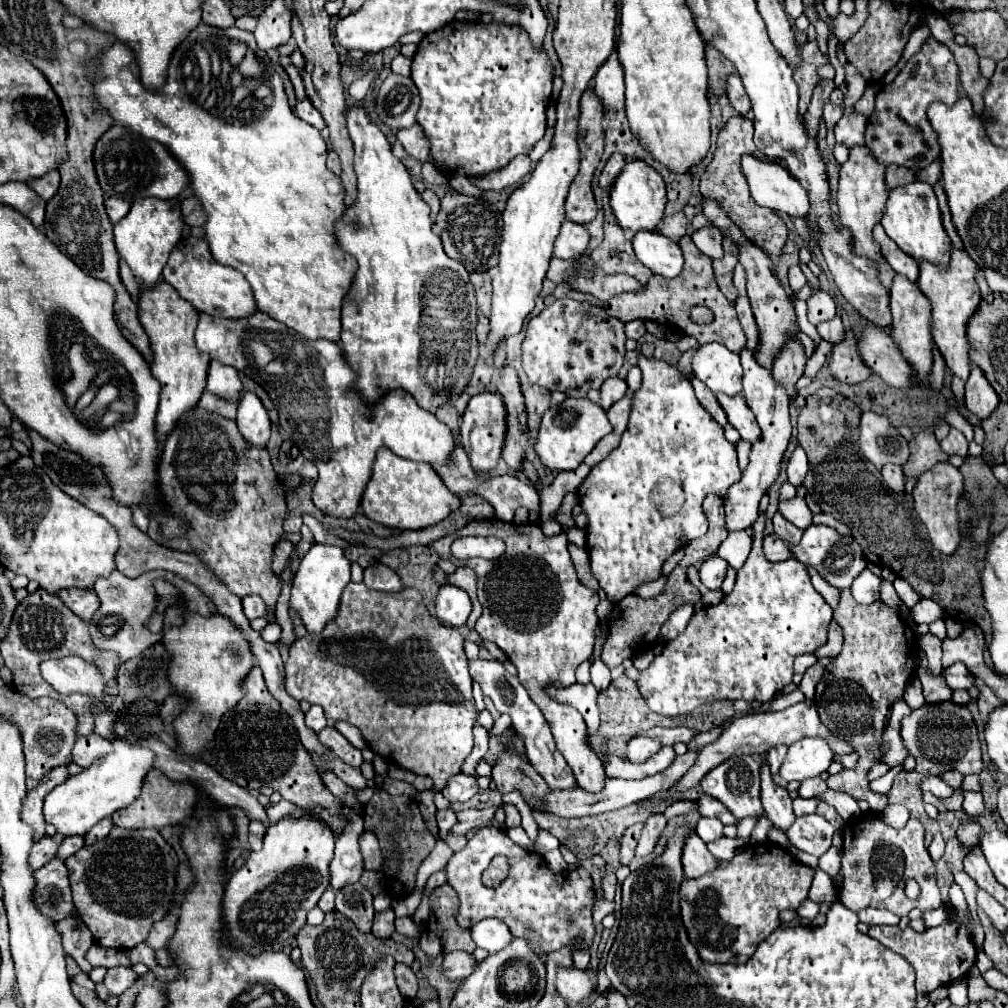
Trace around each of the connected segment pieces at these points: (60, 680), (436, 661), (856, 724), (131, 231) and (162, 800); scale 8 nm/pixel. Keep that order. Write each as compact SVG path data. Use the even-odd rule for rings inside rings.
M68 656L60 660L46 660L40 664L42 676L58 692L86 692L102 694L102 676L92 676L92 664L82 662L78 656Z
M350 582L340 598L340 606L336 616L324 626L322 632L318 634L306 634L302 638L298 638L292 646L290 646L290 658L286 662L286 692L294 698L294 700L306 700L310 704L320 704L324 708L328 726L334 726L338 720L346 720L350 724L354 724L364 740L368 742L368 746L384 756L388 762L398 764L418 776L428 776L434 780L434 788L442 790L446 786L446 782L462 772L462 764L464 760L470 756L472 748L474 748L474 736L472 736L472 726L474 726L474 698L472 698L472 676L468 674L468 660L464 654L464 636L450 626L442 626L438 622L438 618L430 616L430 612L426 610L422 596L418 590L414 588L404 588L402 592L378 592L378 590L370 590L366 588L362 582Z
M840 590L834 622L844 632L844 646L840 654L834 656L826 666L824 678L816 686L814 702L820 722L824 722L832 734L848 738L860 758L854 768L844 768L842 772L830 776L830 790L846 792L856 800L868 802L872 812L880 812L886 808L888 796L870 790L868 772L876 762L880 762L880 758L876 758L876 746L880 746L888 708L904 696L904 688L914 676L918 642L914 630L908 630L906 622L886 602L876 600L870 606L858 606L852 600L850 590Z
M144 198L136 200L130 208L130 212L114 224L114 244L120 254L120 258L128 264L136 280L142 284L142 288L154 288L160 282L162 268L176 246L176 242L182 236L182 216L178 208L178 200L158 200L158 198Z
M150 770L146 774L142 794L132 802L132 806L126 806L124 810L116 810L112 814L114 826L136 830L136 828L164 828L164 826L176 826L182 824L186 818L190 818L198 804L198 792L190 784L176 784L168 780L160 770Z

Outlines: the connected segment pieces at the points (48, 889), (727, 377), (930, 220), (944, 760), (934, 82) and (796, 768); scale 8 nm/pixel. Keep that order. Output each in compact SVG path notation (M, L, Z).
M54 858L36 872L36 904L42 914L54 922L66 918L72 912L72 894L68 884L68 868L64 860Z
M702 344L692 356L692 372L716 394L724 392L728 396L734 396L742 392L740 356L722 344Z
M910 182L906 186L894 188L890 190L888 202L886 202L886 210L884 216L880 220L880 224L884 226L886 234L912 258L916 258L918 262L928 260L936 266L946 266L950 260L950 250L952 250L952 242L942 226L940 220L940 210L938 210L938 200L936 194L932 190L930 184L924 182Z
M942 702L928 706L924 704L918 710L912 710L908 718L902 720L902 740L908 752L916 758L916 770L924 774L940 776L946 770L958 770L964 776L970 772L982 770L980 740L972 716L966 706L956 706L952 702Z
M928 36L920 52L916 52L894 78L894 82L884 86L876 96L876 110L866 128L866 146L872 150L874 158L884 166L898 164L914 170L932 164L940 150L936 132L926 118L926 108L934 100L954 104L958 98L958 84L958 66L952 52L936 38Z
M804 738L788 748L788 754L780 766L780 776L786 782L804 778L820 776L824 770L828 770L832 762L832 750L828 744L820 738Z

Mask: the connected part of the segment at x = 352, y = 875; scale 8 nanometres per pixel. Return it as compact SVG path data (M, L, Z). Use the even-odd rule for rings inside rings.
M344 808L346 814L350 814L350 826L348 832L344 832L342 836L336 838L336 852L334 852L334 860L330 864L330 886L334 890L346 886L346 884L354 884L360 880L362 872L364 872L364 858L358 846L358 836L360 836L360 828L364 828L364 822L360 816L352 814L348 808Z

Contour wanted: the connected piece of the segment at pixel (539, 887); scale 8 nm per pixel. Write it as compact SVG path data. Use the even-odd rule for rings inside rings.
M484 826L474 832L474 836L468 840L466 848L456 852L450 862L446 864L446 876L448 884L458 892L460 898L460 912L458 912L458 924L470 928L472 924L496 916L502 918L514 936L524 938L524 930L518 928L518 920L530 920L530 924L536 928L538 936L542 938L542 948L546 952L560 950L562 946L568 946L578 936L584 936L588 944L592 944L594 938L594 924L592 924L592 890L594 884L584 868L568 870L562 874L552 874L542 856L522 850L516 846L504 828L498 826ZM498 854L508 856L510 862L510 874L508 880L504 880L498 888L486 888L480 882L482 872L490 864L490 860Z

